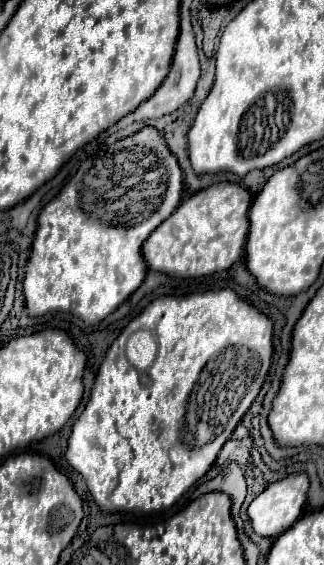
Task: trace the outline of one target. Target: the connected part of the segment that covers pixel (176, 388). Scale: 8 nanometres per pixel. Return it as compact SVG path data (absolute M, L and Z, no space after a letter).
M232 289L185 296L162 295L154 299L124 327L108 349L96 375L90 401L74 423L68 439L66 459L72 469L84 477L96 505L106 513L132 509L160 511L172 507L198 479L206 475L222 445L230 439L242 415L258 397L272 365L272 353L272 321L234 295Z

